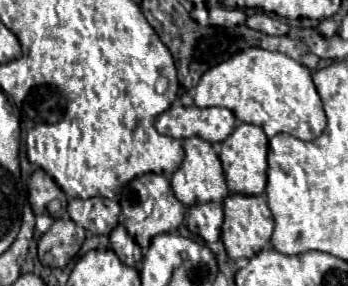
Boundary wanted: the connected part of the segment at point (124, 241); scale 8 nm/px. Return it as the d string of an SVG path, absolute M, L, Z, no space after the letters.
M119 224L113 232L111 232L111 250L119 256L119 260L127 266L135 266L135 260L139 262L141 260L141 250L137 246L135 250L135 256L133 256L133 248L135 248L135 242L133 238L127 234L127 230L123 228L123 224Z

